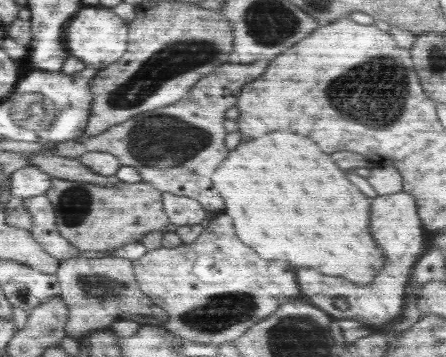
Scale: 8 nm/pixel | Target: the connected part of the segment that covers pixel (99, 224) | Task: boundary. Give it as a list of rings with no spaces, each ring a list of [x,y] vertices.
[[[51,177],[51,185],[45,195],[50,199],[53,206],[58,232],[80,251],[109,251],[134,241],[140,241],[150,231],[162,233],[164,228],[170,224],[163,209],[161,191],[144,181],[137,183],[121,182],[119,185],[102,186]]]

